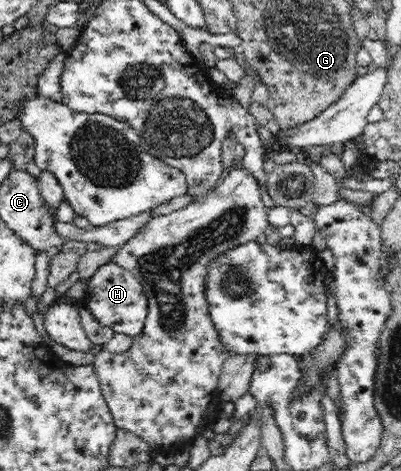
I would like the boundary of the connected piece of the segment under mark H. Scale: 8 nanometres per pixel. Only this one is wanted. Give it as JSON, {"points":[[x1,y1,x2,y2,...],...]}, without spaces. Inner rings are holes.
{"points":[[111,262,97,269,97,272,87,280,86,298,88,307,95,318,115,330,116,333,132,337,145,334,148,316,148,296,143,285,126,268]]}

